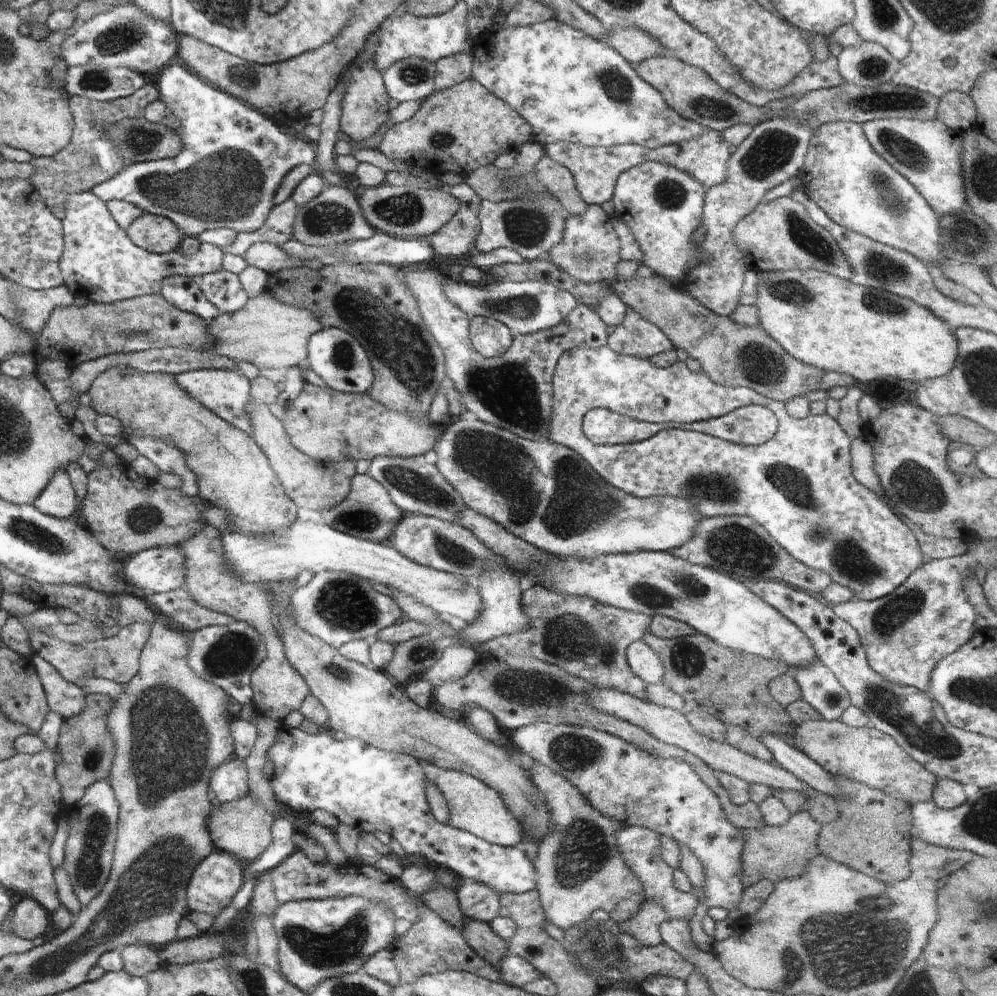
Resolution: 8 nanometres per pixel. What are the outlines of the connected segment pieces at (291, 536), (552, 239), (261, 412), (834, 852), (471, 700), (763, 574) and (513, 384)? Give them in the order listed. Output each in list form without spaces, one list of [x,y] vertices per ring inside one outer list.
[[[300,518],[282,532],[278,542],[268,542],[264,546],[241,533],[228,532],[221,534],[221,548],[225,564],[242,583],[259,584],[292,579],[303,571],[312,572],[313,577],[324,572],[346,572],[364,580],[392,586],[394,590],[412,596],[438,614],[450,614],[468,624],[474,624],[482,610],[480,590],[473,582],[452,573],[414,564],[410,558],[404,558],[389,541],[374,544],[374,541],[358,539],[330,526],[310,524]]]
[[[526,198],[526,200],[508,200],[490,202],[482,200],[478,210],[480,230],[474,240],[474,249],[478,252],[492,252],[500,248],[508,248],[518,252],[524,260],[542,260],[548,258],[552,246],[560,244],[566,230],[566,218],[570,216],[560,201],[552,198]]]
[[[263,403],[249,405],[247,411],[253,422],[253,440],[269,461],[272,471],[276,474],[280,485],[294,505],[308,510],[323,510],[341,504],[350,493],[351,483],[357,474],[355,463],[346,459],[341,462],[320,462],[302,455],[287,438],[281,421],[269,411]]]
[[[842,775],[836,778],[841,816],[823,826],[818,834],[820,855],[886,883],[904,881],[911,874],[909,859],[914,837],[910,805],[872,788],[868,798],[856,800],[856,794],[860,794],[860,784]]]
[[[517,656],[513,659],[496,659],[496,658],[480,658],[472,666],[472,670],[468,672],[467,676],[463,676],[456,682],[442,682],[440,686],[435,689],[436,700],[442,707],[458,708],[458,702],[462,702],[464,706],[478,706],[482,710],[486,710],[494,716],[496,722],[502,730],[516,730],[517,728],[538,724],[538,722],[546,722],[550,724],[567,724],[580,725],[588,728],[595,728],[608,732],[618,738],[624,738],[626,742],[638,746],[640,750],[652,754],[652,756],[660,756],[660,758],[676,758],[686,762],[698,778],[706,784],[712,792],[720,799],[726,818],[730,824],[734,824],[739,829],[756,829],[762,828],[765,825],[764,818],[758,805],[752,801],[742,804],[742,806],[735,805],[726,788],[718,782],[715,776],[715,770],[710,768],[708,764],[704,764],[698,756],[686,752],[684,748],[678,748],[674,744],[666,744],[656,740],[654,736],[650,736],[648,732],[642,730],[639,726],[630,724],[621,718],[616,718],[614,714],[606,714],[600,712],[598,708],[594,708],[588,702],[588,694],[596,688],[588,680],[582,680],[578,676],[568,674],[566,670],[562,670],[556,664],[542,662],[534,656]]]
[[[748,516],[708,517],[698,522],[692,540],[670,551],[676,558],[732,574],[746,583],[756,580],[777,580],[800,588],[804,592],[820,594],[833,583],[822,570],[814,570],[792,558],[760,524]]]
[[[433,265],[418,267],[408,276],[404,272],[398,273],[418,302],[418,312],[426,330],[444,352],[446,378],[442,381],[442,389],[456,388],[470,417],[534,442],[550,441],[553,376],[560,356],[572,348],[604,348],[608,326],[591,306],[577,303],[576,308],[554,328],[534,334],[514,334],[510,348],[502,356],[486,358],[471,345],[470,317],[446,298],[440,286],[442,275]]]

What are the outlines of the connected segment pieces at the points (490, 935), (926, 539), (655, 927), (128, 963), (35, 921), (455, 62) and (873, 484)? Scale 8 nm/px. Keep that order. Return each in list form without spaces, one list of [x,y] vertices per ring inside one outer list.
[[[467,918],[467,923],[462,929],[464,940],[478,953],[486,962],[496,966],[496,962],[509,951],[506,948],[506,941],[502,940],[487,922],[472,920]]]
[[[900,516],[902,522],[914,534],[922,554],[931,559],[948,559],[964,555],[968,550],[968,544],[959,539],[948,539],[945,537],[934,537],[926,535],[918,525],[914,524],[907,516]]]
[[[644,900],[635,917],[621,923],[621,926],[624,932],[628,932],[630,936],[636,936],[636,940],[642,946],[656,946],[662,942],[659,928],[666,919],[668,919],[668,914],[660,906],[660,902]]]
[[[126,945],[118,950],[123,961],[123,971],[134,977],[146,976],[159,968],[162,960],[148,946]]]
[[[25,897],[18,902],[17,908],[14,908],[13,932],[16,936],[28,940],[35,936],[49,936],[51,932],[49,918],[50,914],[38,902]]]
[[[454,54],[435,62],[436,76],[434,92],[454,88],[456,84],[471,78],[471,56],[469,54]]]
[[[863,436],[851,439],[850,456],[854,478],[868,490],[872,490],[882,499],[886,499],[886,492],[874,470],[874,450]]]

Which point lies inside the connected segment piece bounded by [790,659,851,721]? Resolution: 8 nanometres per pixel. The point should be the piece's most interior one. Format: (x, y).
(818, 687)

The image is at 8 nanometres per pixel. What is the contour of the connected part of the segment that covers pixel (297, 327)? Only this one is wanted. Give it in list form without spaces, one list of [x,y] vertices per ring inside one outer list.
[[[268,292],[250,297],[241,310],[221,313],[208,323],[208,330],[217,342],[210,349],[232,361],[245,360],[258,369],[279,369],[306,366],[309,339],[323,327],[310,310],[281,304]]]

